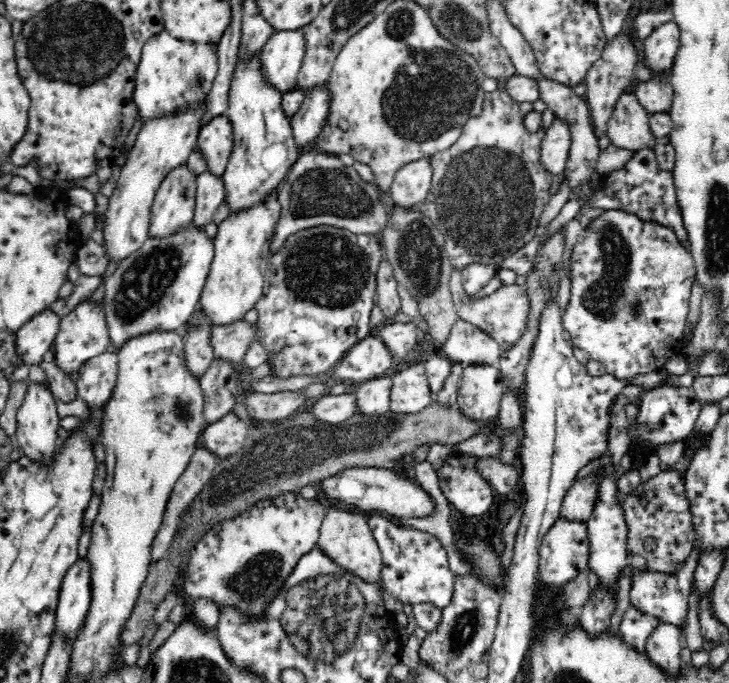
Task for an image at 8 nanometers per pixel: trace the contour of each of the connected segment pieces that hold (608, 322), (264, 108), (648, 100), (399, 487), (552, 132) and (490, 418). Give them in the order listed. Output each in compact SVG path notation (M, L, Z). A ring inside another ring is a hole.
M624 209L606 210L600 214L598 219L590 220L584 228L582 240L572 246L570 252L570 278L571 282L569 299L563 308L562 322L564 328L571 334L573 346L586 350L590 359L603 362L606 372L620 379L631 379L636 375L646 374L652 371L664 370L664 365L668 359L681 350L684 343L684 328L686 316L688 316L688 300L690 292L694 286L694 259L684 247L674 230L656 222L644 221L634 212L627 212Z
M261 53L238 54L229 86L227 115L234 131L234 150L223 172L230 214L257 203L266 191L282 183L299 157L291 117L282 107L284 93L269 82Z
M651 70L652 78L638 84L636 95L648 115L669 112L673 101L671 70Z
M354 467L320 481L322 490L330 497L360 508L386 511L392 519L423 518L434 512L434 502L415 480L398 474L398 470L376 467Z
M554 117L541 142L542 163L550 173L558 175L566 169L572 146L570 123L564 117Z
M468 363L464 366L462 379L457 405L469 418L485 422L486 427L494 429L499 420L499 406L505 391L501 370L490 363Z

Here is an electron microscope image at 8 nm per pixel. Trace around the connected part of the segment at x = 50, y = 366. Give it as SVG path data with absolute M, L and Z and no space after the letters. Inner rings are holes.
M54 351L44 355L39 362L39 366L44 370L50 389L52 389L57 399L60 398L64 402L76 400L77 387L75 386L75 381L71 379L71 375L68 372L58 365Z

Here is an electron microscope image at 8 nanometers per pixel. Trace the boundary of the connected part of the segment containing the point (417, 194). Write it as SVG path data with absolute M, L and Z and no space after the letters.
M421 158L396 171L390 186L390 196L399 206L410 207L423 201L432 188L432 161Z

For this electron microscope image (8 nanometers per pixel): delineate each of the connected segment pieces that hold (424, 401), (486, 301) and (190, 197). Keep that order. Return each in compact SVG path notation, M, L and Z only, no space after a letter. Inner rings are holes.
M413 363L392 376L390 410L394 413L414 414L432 404L432 389L425 364Z
M453 267L450 274L450 295L458 316L481 326L498 342L501 352L506 352L518 344L518 340L526 334L530 325L530 295L525 287L518 284L500 285L490 296L472 301L463 288L461 271Z
M182 163L160 182L152 206L149 236L161 237L193 220L198 174Z

